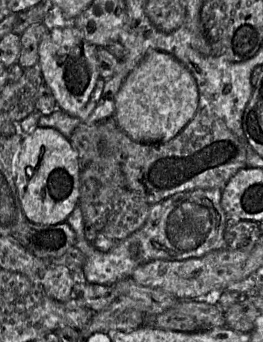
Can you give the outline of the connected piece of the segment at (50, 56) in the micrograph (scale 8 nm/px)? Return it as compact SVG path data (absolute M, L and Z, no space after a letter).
M74 26L48 29L38 47L38 64L43 82L50 88L57 105L71 116L77 116L87 104L99 79L97 47L87 42Z

